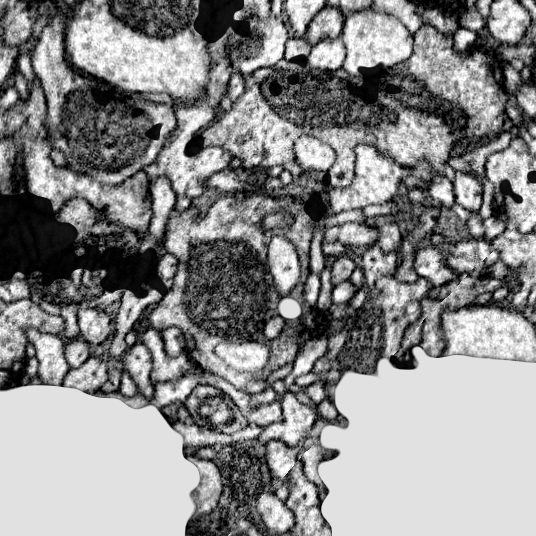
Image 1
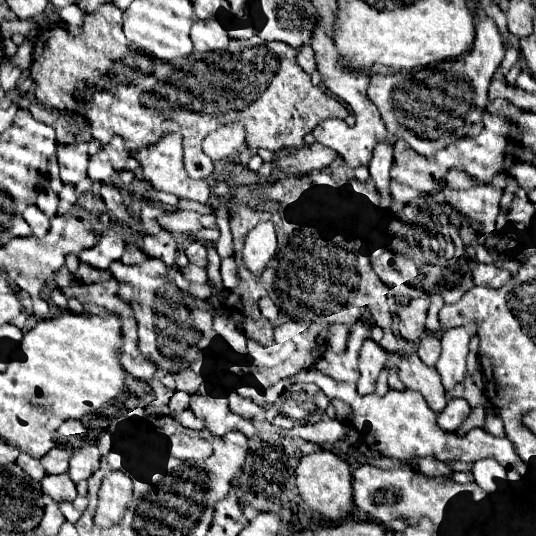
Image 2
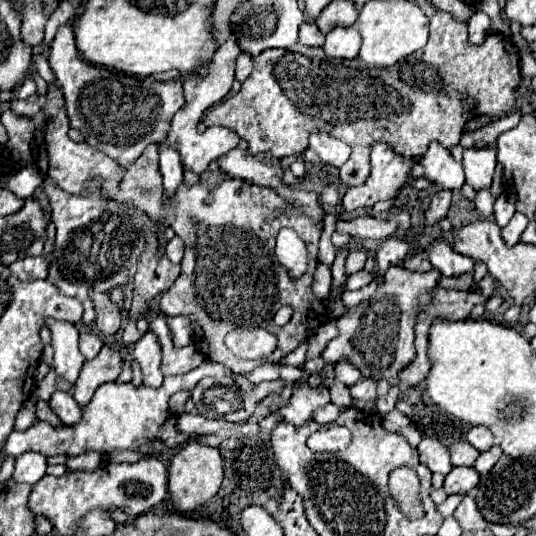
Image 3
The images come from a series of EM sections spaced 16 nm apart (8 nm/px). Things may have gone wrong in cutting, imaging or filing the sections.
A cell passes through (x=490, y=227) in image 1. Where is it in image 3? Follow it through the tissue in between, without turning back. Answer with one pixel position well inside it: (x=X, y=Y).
(x=504, y=209)

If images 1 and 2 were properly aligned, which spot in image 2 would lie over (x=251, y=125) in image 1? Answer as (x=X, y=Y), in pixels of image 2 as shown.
(x=291, y=101)

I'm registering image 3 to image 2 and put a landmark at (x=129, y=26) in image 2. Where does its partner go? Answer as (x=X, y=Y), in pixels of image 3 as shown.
(x=422, y=33)

